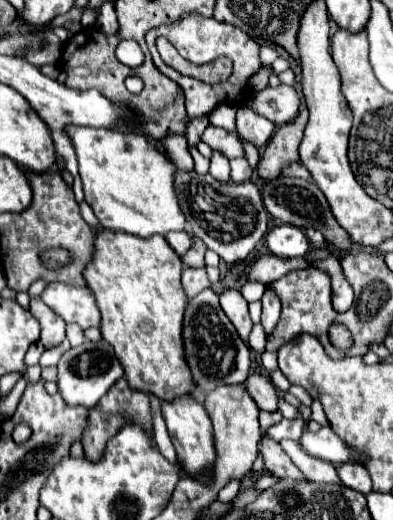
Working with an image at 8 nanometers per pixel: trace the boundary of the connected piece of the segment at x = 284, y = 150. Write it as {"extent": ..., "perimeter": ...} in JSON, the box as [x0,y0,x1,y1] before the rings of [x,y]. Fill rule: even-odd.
{"extent":[258,106,308,180],"perimeter":[[[302,106],[298,116],[284,124],[278,126],[270,138],[270,142],[266,144],[260,164],[258,164],[258,176],[264,180],[276,180],[282,174],[282,168],[286,168],[288,164],[296,162],[302,164],[298,158],[298,146],[302,142],[302,134],[308,122],[308,110]]]}

